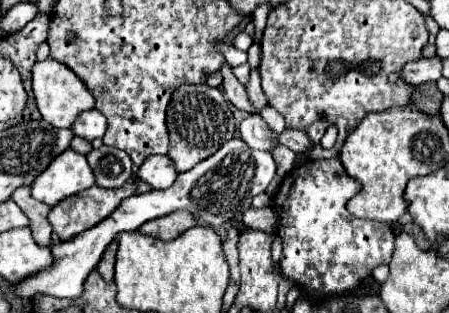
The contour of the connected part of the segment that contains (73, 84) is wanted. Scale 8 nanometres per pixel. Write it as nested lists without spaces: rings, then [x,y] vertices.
[[[50,57],[34,63],[34,67],[32,67],[32,91],[34,91],[36,105],[38,105],[42,119],[58,129],[72,127],[74,119],[82,111],[94,107],[94,97],[88,91],[88,87],[84,85],[84,81],[72,69],[68,69],[64,63],[58,63],[56,59],[50,59]]]

